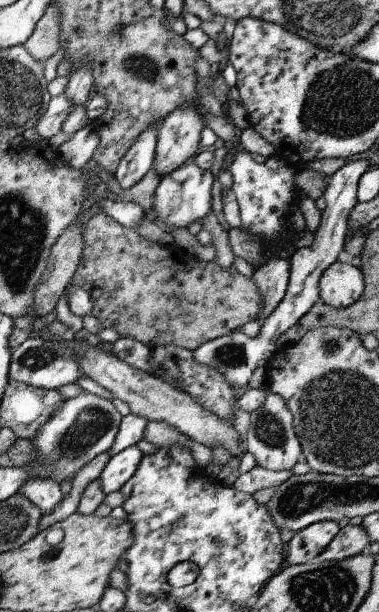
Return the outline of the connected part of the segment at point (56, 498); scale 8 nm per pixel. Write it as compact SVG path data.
M31 479L31 481L23 483L23 487L17 491L17 494L29 499L39 509L41 515L51 513L63 499L60 487L49 479L35 479L35 481Z

